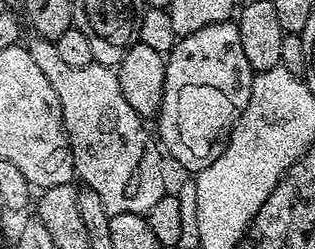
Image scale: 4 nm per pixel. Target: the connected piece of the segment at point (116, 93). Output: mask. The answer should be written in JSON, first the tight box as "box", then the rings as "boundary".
{"box":[28,37,168,215],"boundary":[[[31,37],[28,49],[40,72],[48,76],[52,92],[62,105],[62,123],[70,137],[70,151],[74,157],[77,181],[104,203],[104,208],[116,214],[145,215],[168,193],[166,178],[162,175],[163,151],[155,135],[146,131],[147,123],[124,100],[120,80],[109,66],[72,68],[64,64],[49,38]]]}

